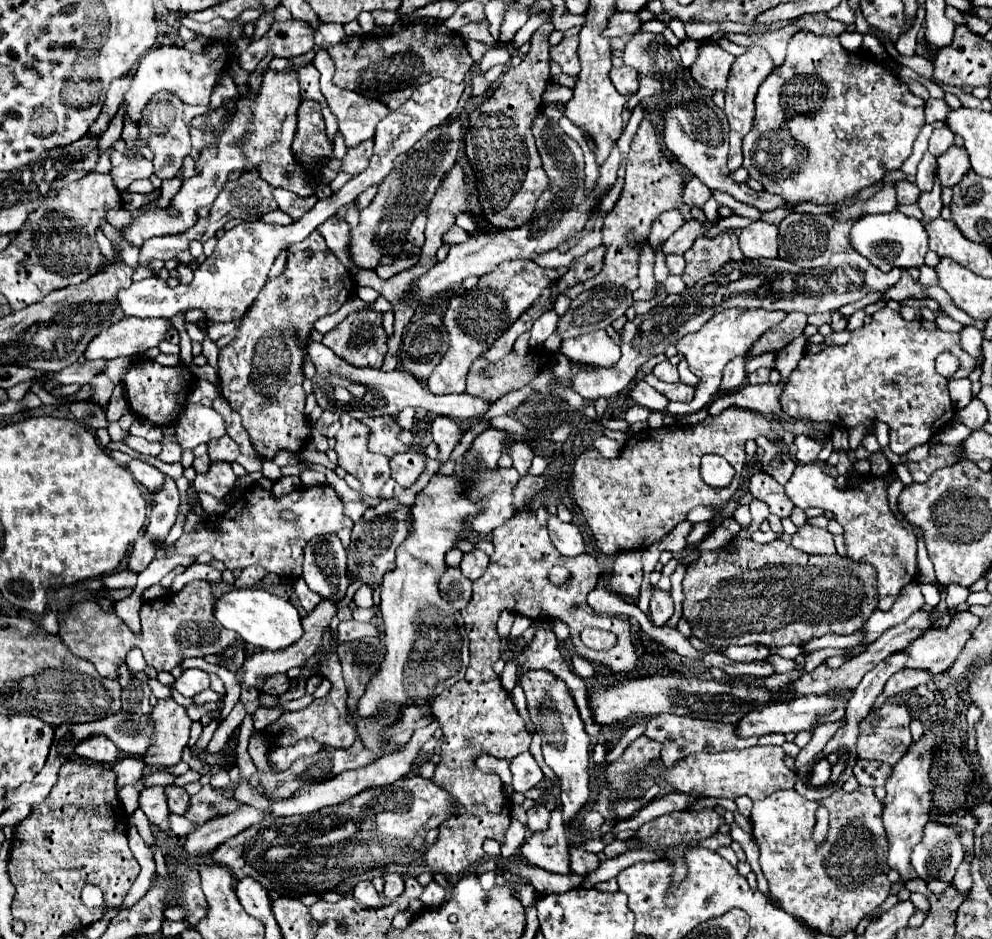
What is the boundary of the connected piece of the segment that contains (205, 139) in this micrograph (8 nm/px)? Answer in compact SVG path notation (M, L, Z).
M191 128L191 142L192 147L197 149L197 151L201 151L201 149L205 149L205 147L209 147L209 145L215 145L217 141L215 141L215 137L213 135L200 135L201 132L196 128Z

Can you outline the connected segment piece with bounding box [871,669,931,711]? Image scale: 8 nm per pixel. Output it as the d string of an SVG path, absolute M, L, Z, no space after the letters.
M901 669L899 673L895 673L887 683L883 693L879 695L879 699L875 699L871 711L875 711L879 705L883 705L885 699L889 699L895 693L903 693L909 689L915 689L917 685L927 685L927 681L931 681L931 673L929 671L915 671L915 669Z

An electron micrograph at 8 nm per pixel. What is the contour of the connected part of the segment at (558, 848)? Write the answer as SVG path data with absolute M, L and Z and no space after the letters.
M557 805L551 811L551 823L547 831L533 833L521 847L521 855L527 863L545 871L569 875L569 845L563 829L563 807Z

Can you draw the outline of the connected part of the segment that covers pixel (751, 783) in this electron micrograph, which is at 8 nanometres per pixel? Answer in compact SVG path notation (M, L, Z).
M749 747L743 751L723 751L723 753L693 753L681 759L673 769L665 771L665 779L675 791L693 795L693 797L727 797L737 799L747 795L751 799L763 799L779 789L791 789L797 775L787 769L785 753L781 747Z

